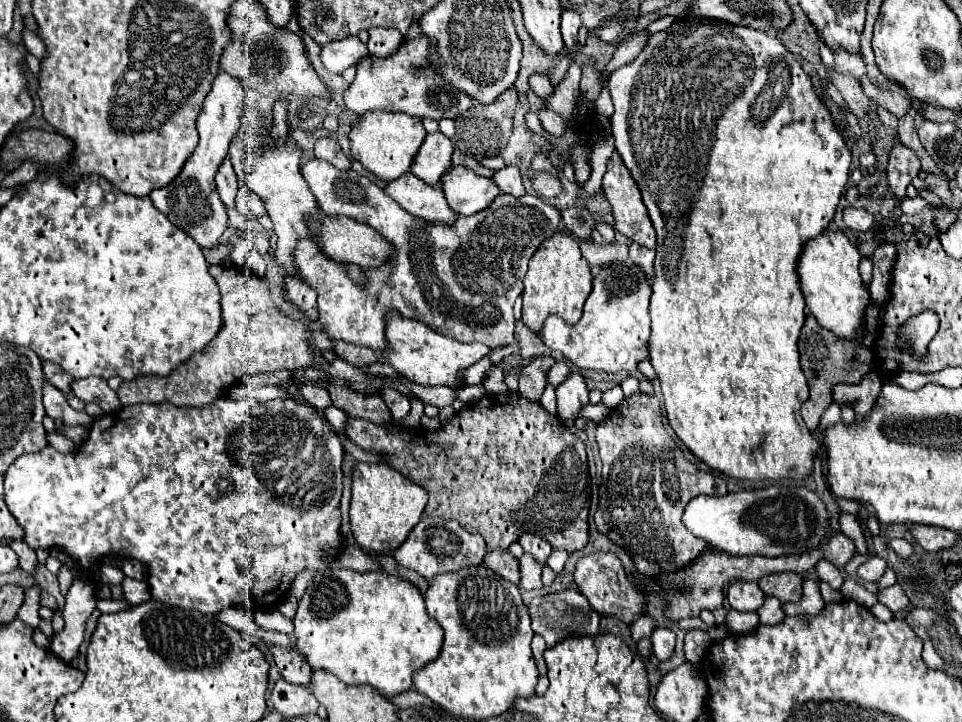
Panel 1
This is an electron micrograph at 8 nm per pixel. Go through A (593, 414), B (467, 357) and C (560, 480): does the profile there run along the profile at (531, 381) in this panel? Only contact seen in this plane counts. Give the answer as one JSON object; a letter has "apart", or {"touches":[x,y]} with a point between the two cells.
{"A":"apart","B":"apart","C":{"touches":[526,397]}}

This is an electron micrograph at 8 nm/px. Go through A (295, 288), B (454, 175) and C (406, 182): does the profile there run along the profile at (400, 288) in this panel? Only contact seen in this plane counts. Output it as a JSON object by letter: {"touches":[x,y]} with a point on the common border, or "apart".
{"A":{"touches":[316,296]},"B":{"touches":[482,209]},"C":{"touches":[415,216]}}

